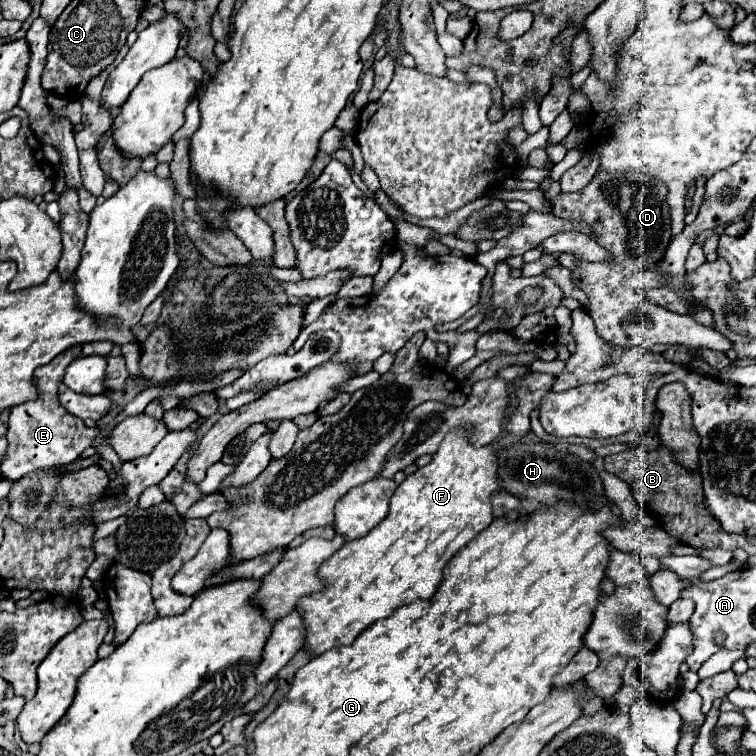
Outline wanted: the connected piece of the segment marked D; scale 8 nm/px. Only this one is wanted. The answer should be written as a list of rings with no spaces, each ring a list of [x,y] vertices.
[[[597,170],[593,180],[579,192],[565,194],[561,192],[553,202],[553,214],[557,218],[573,220],[573,222],[585,222],[591,230],[591,236],[597,244],[601,244],[611,256],[613,262],[587,262],[581,258],[575,258],[575,270],[573,270],[573,284],[581,288],[587,294],[587,314],[593,318],[597,326],[597,334],[611,346],[619,346],[623,350],[629,350],[633,346],[667,346],[667,344],[683,344],[689,348],[711,348],[711,350],[731,350],[729,340],[725,340],[719,332],[695,322],[691,316],[681,316],[675,312],[665,310],[663,306],[657,306],[647,300],[645,292],[637,292],[633,288],[621,288],[621,282],[625,278],[631,278],[633,274],[653,270],[663,260],[665,250],[671,242],[671,214],[667,204],[667,186],[657,176],[635,176],[635,172],[603,172]]]

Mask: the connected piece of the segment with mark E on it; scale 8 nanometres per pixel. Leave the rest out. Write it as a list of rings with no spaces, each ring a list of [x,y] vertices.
[[[89,342],[89,344],[77,344],[59,356],[55,356],[49,364],[41,366],[33,374],[33,382],[37,386],[37,400],[23,402],[11,408],[9,422],[7,422],[7,454],[1,460],[1,474],[9,480],[17,480],[27,476],[29,472],[37,468],[53,468],[61,464],[69,464],[79,458],[79,454],[93,444],[93,440],[99,434],[99,428],[87,428],[79,418],[69,414],[65,408],[61,408],[57,398],[57,388],[63,380],[65,368],[71,364],[71,360],[89,356],[89,354],[101,354],[107,356],[113,348],[113,342]]]

